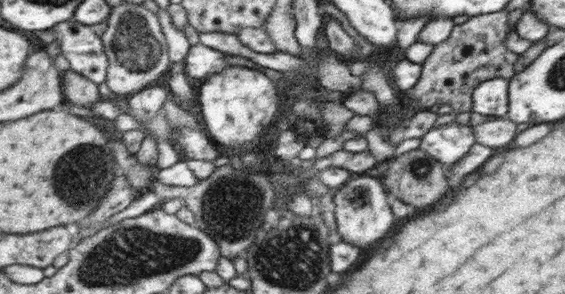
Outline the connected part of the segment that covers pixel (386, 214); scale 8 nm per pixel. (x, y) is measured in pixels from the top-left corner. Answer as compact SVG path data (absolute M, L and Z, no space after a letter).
M367 175L348 180L332 192L332 201L337 240L356 245L358 249L366 249L368 245L374 245L380 239L388 237L388 233L392 231L394 214L388 209L386 193L376 177Z

